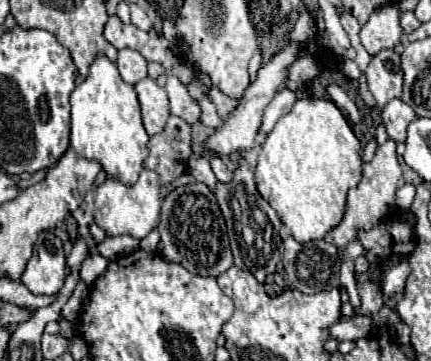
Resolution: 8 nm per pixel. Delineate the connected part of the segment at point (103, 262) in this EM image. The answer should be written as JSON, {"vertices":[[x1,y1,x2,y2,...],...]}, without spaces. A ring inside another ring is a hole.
{"vertices":[[91,254,85,258,85,262,81,264,81,280,83,282,95,282,103,272,105,268,109,266,109,260,101,254]]}

